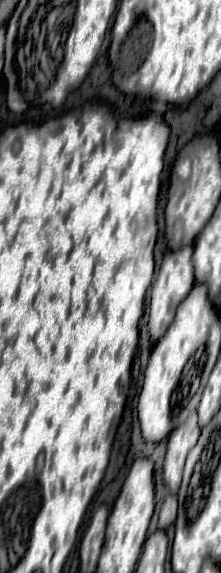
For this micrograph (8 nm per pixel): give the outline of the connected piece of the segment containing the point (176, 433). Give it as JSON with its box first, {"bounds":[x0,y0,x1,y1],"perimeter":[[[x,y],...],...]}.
{"bounds":[162,415,200,493],"perimeter":[[[190,415],[188,421],[180,427],[176,427],[170,437],[168,437],[168,451],[166,451],[166,461],[162,469],[162,479],[164,485],[170,493],[178,493],[180,483],[182,483],[182,471],[188,453],[194,449],[200,437],[200,425],[198,417]]]}

